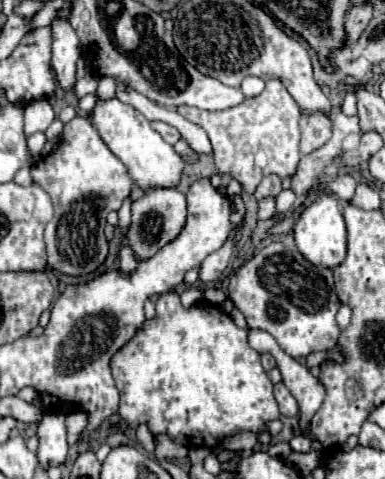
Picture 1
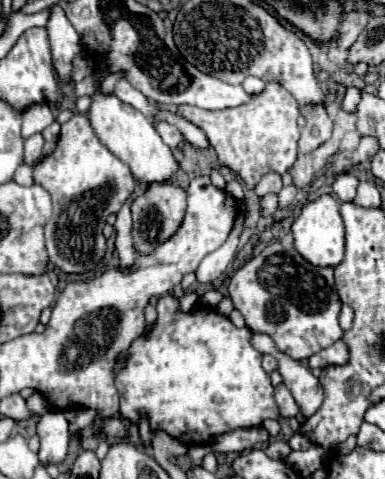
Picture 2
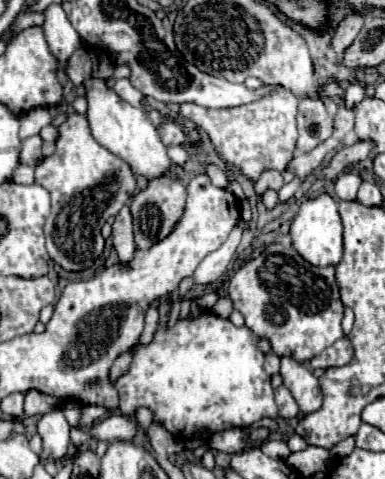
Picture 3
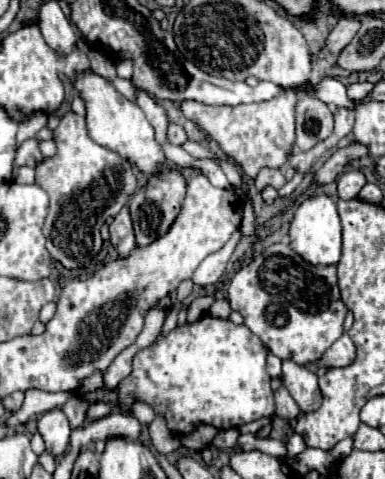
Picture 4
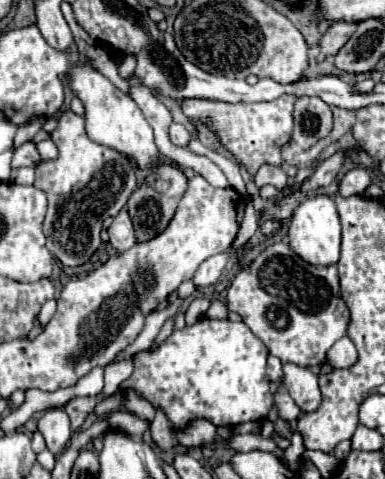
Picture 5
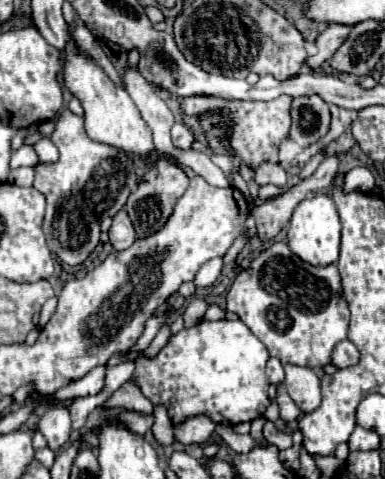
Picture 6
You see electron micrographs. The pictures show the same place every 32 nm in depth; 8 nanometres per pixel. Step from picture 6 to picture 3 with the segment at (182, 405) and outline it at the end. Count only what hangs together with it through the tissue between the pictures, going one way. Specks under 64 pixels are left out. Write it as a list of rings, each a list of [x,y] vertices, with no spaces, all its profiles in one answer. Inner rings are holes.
[[[162,300],[158,304],[160,326],[152,342],[132,346],[130,368],[116,380],[116,390],[120,392],[120,412],[124,416],[134,416],[136,408],[144,406],[152,412],[156,422],[184,442],[196,436],[206,436],[206,432],[214,434],[230,428],[246,428],[262,418],[278,418],[270,376],[262,368],[264,352],[258,350],[252,330],[246,326],[236,328],[230,320],[220,318],[210,310],[202,310],[196,318],[178,318],[174,326],[168,326],[170,310],[172,300]]]

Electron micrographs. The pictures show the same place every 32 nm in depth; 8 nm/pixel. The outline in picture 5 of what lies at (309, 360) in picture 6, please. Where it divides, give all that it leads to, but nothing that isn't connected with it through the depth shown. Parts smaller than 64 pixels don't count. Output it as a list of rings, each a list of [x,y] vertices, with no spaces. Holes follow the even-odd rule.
[[[288,244],[268,246],[250,266],[240,270],[228,288],[228,308],[238,312],[244,324],[264,342],[272,356],[278,356],[284,364],[294,362],[298,366],[320,366],[326,360],[328,348],[346,334],[348,308],[340,298],[340,284],[336,266],[312,266],[304,262]]]

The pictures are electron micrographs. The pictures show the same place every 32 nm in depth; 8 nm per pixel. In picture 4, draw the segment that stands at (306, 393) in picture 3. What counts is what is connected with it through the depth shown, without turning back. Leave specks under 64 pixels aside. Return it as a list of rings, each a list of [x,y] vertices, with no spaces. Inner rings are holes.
[[[294,360],[282,362],[282,384],[290,390],[292,398],[300,406],[300,410],[314,412],[322,404],[322,394],[318,388],[318,378],[306,366],[296,364]]]

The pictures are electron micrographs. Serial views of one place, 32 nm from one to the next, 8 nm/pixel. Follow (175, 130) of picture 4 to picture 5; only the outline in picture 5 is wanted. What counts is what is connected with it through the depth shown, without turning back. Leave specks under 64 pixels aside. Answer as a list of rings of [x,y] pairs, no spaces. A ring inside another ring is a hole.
[[[172,124],[170,126],[170,140],[176,146],[186,146],[190,142],[190,134],[182,124]]]

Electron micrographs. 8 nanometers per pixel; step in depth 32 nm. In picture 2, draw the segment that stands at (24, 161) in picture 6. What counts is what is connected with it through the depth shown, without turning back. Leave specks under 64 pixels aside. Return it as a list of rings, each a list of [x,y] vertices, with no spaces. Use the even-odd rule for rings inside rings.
[[[34,134],[34,136],[30,136],[26,140],[26,144],[24,144],[24,152],[26,152],[24,160],[28,162],[28,166],[34,166],[36,162],[42,160],[42,146],[44,146],[42,134]]]

